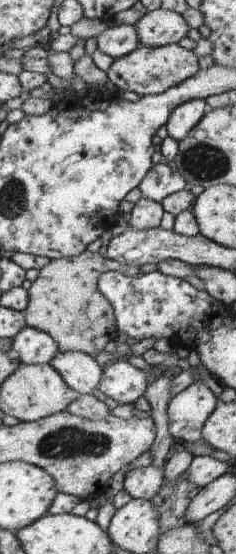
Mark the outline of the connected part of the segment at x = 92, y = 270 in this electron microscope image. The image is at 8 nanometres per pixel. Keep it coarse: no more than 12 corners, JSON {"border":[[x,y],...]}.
{"border":[[89,250],[50,259],[28,289],[26,326],[58,352],[95,358],[119,335],[99,292],[124,265]]}

